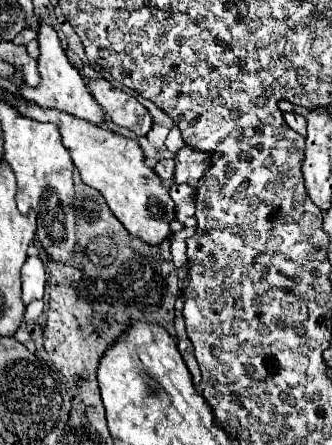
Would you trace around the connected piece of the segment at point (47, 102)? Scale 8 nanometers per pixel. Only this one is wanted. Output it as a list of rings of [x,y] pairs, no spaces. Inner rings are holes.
[[[42,23],[38,27],[38,39],[40,39],[40,85],[36,89],[28,89],[28,85],[22,85],[20,95],[24,95],[28,101],[32,101],[32,103],[36,103],[40,107],[60,109],[60,111],[66,111],[70,115],[76,115],[76,117],[86,119],[86,121],[96,123],[96,125],[106,121],[102,109],[96,105],[94,97],[90,95],[80,71],[74,69],[68,63],[68,57],[66,57],[64,49],[60,47],[56,31],[50,25]]]

